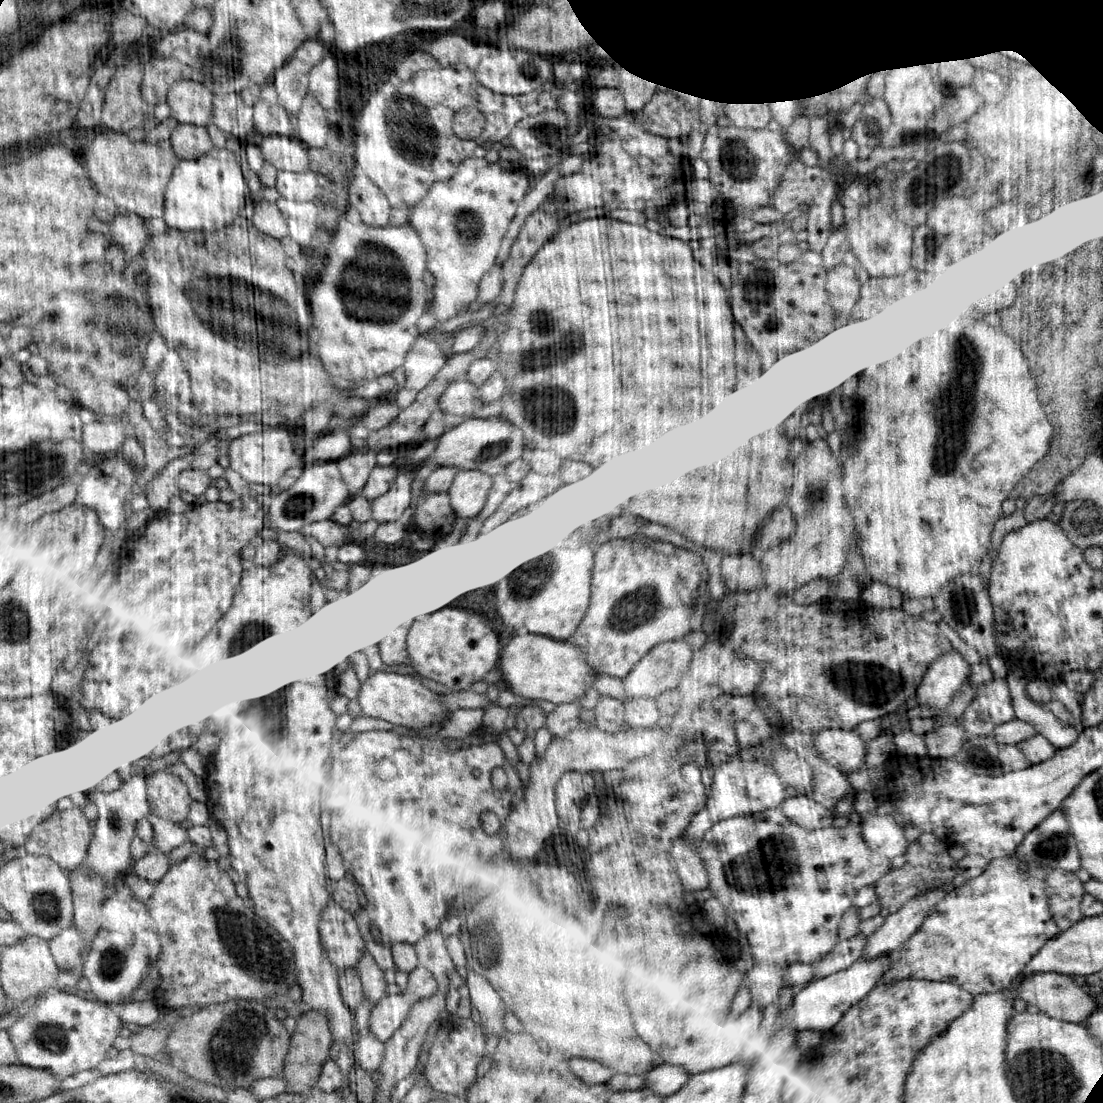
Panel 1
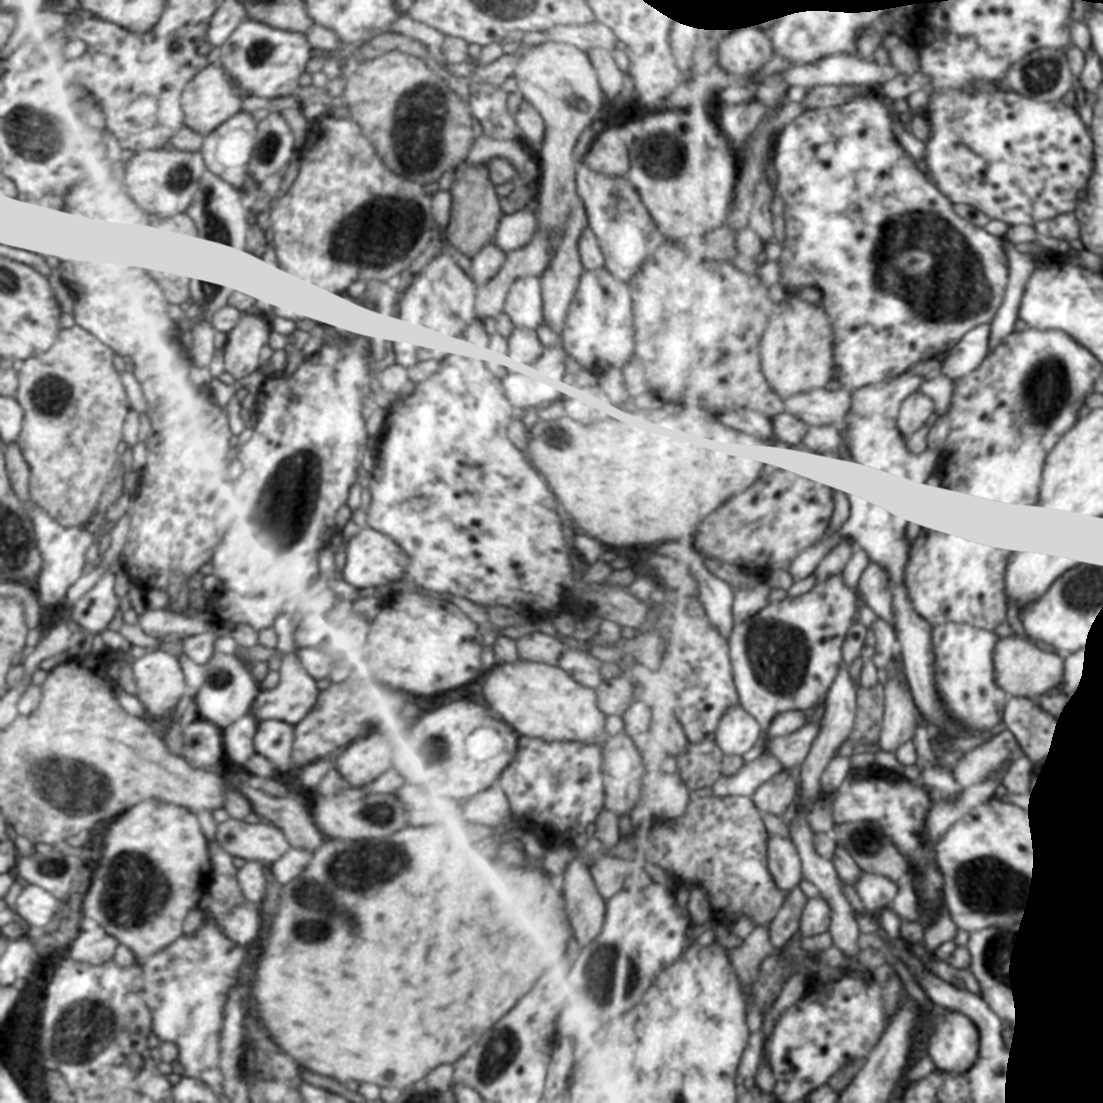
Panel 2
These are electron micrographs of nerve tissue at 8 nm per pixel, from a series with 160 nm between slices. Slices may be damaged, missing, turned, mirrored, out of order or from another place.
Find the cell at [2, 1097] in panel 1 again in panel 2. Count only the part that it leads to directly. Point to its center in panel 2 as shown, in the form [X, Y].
[262, 4]

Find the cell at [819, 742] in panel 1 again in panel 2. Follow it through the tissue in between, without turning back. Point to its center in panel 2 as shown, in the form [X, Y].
[774, 796]

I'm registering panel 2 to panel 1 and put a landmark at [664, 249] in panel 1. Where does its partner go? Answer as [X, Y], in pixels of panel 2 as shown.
[392, 1063]

